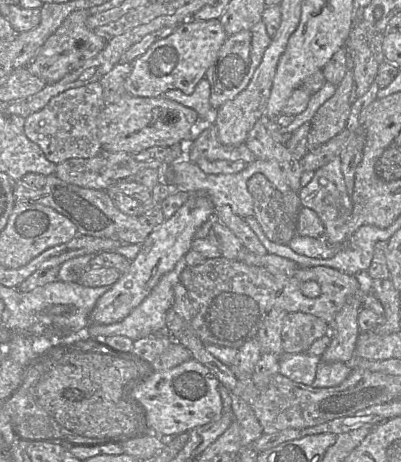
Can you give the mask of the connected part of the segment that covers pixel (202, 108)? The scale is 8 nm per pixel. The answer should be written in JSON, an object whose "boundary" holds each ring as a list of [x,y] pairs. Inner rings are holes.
{"boundary":[[[204,77],[197,83],[191,94],[185,94],[179,89],[171,89],[163,96],[195,110],[202,123],[214,123],[213,113],[215,111],[210,105],[210,91],[209,81]]]}

